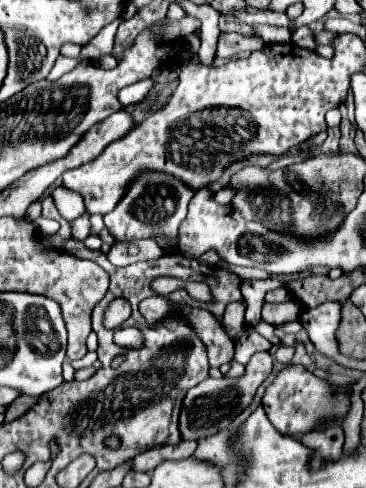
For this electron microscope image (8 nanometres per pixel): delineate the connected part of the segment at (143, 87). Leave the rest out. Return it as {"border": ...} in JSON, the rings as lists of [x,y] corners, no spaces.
{"border":[[[151,78],[143,80],[143,82],[137,82],[137,84],[131,84],[131,86],[127,86],[127,88],[123,88],[123,90],[119,92],[119,102],[121,102],[123,106],[137,104],[137,102],[141,102],[141,100],[147,98],[151,86],[153,86],[153,80],[151,80]]]}

